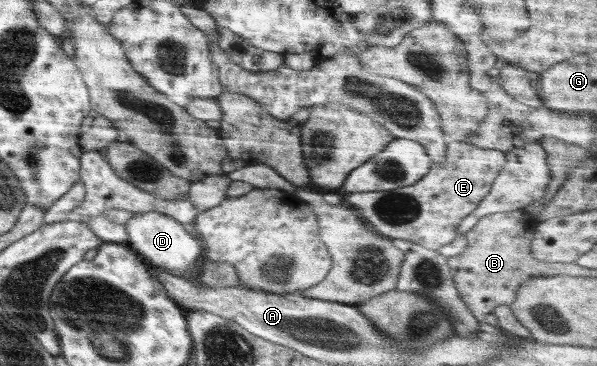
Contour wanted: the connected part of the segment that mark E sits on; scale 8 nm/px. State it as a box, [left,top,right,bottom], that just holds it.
[343,140,506,250]

